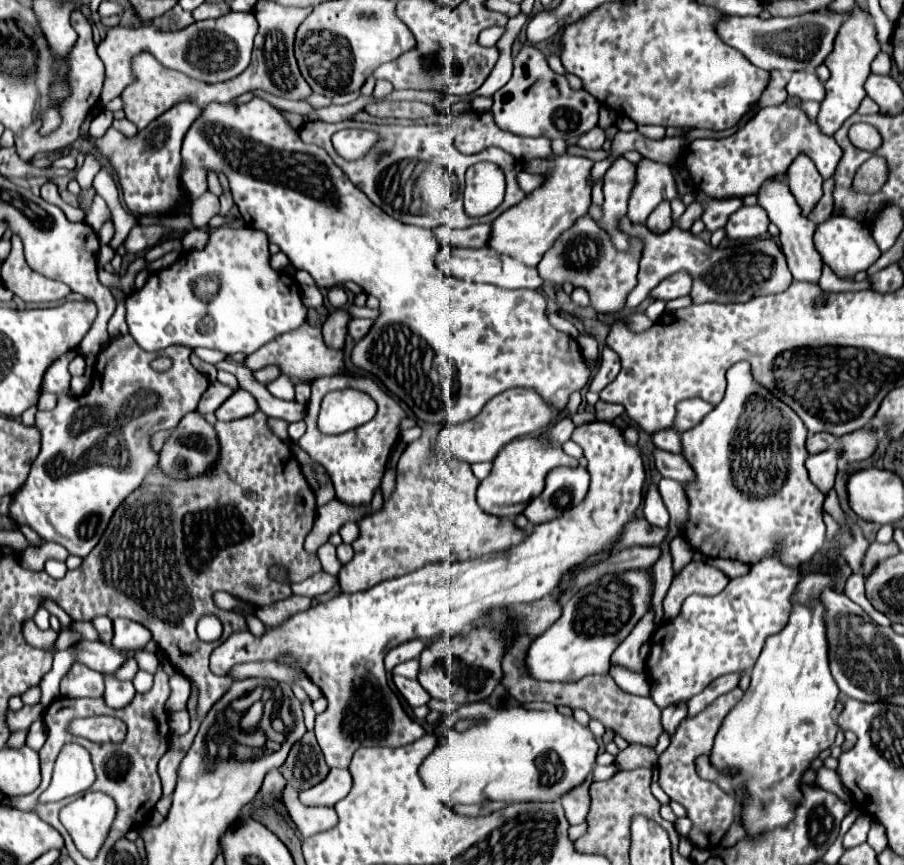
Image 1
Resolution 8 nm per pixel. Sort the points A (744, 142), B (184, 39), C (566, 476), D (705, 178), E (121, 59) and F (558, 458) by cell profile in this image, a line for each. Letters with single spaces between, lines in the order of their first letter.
A D
B E
C
F

